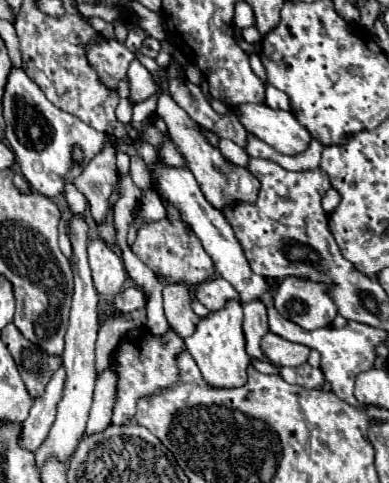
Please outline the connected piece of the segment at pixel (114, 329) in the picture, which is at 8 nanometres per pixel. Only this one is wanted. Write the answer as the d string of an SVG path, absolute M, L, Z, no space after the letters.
M145 309L133 311L133 313L117 313L111 319L107 319L99 327L97 337L97 357L95 357L95 369L97 375L101 375L109 367L109 357L117 347L117 341L129 331L129 329L141 329L145 325Z

